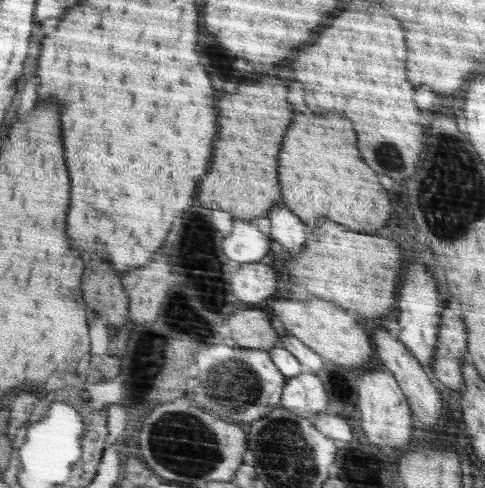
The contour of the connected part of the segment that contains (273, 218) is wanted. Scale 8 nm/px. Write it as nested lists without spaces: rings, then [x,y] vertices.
[[[274,206],[272,214],[268,214],[268,220],[272,226],[270,237],[283,248],[296,254],[300,248],[305,247],[306,232],[310,232],[310,228],[306,224],[302,224],[300,218],[296,214],[292,214],[288,208]]]

